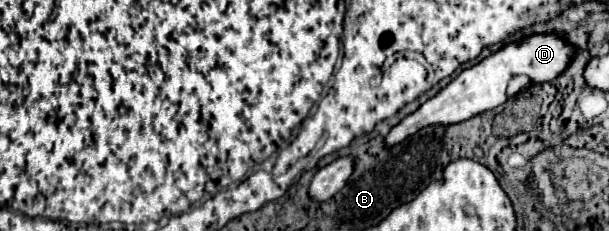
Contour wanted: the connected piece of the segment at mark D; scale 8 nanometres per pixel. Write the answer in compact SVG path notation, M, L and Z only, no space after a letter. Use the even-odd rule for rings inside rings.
M546 32L546 34L532 34L522 38L520 42L510 42L502 46L498 52L490 54L488 58L480 60L478 64L462 70L446 88L442 88L434 98L424 102L414 114L406 116L398 126L390 130L386 136L386 144L394 146L404 142L408 136L416 134L424 126L432 124L456 124L468 118L474 118L476 114L482 114L486 110L498 108L508 100L506 86L512 74L526 74L534 82L552 82L556 80L572 62L576 56L574 44L568 40L562 32Z

